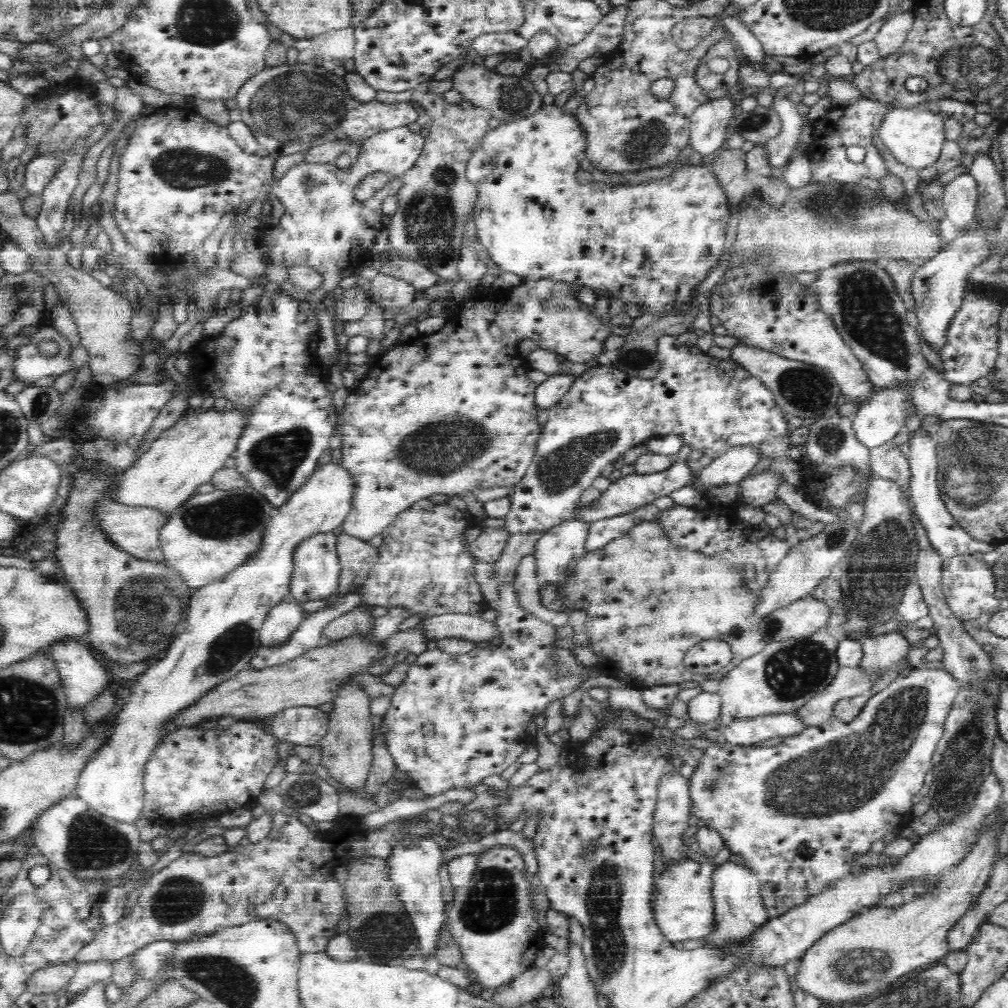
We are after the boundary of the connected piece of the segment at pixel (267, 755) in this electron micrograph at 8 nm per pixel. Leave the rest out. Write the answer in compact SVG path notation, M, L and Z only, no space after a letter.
M237 720L227 727L216 725L214 730L203 730L199 726L175 729L167 740L162 742L146 766L141 816L162 826L175 826L201 822L204 818L242 807L264 790L265 778L278 761L280 742L282 740L272 736L264 727L249 720Z

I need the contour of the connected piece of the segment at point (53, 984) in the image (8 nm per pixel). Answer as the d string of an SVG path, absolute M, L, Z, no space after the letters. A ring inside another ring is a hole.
M75 961L60 966L47 966L32 973L26 982L26 990L35 996L61 993L63 986L72 978L78 964Z

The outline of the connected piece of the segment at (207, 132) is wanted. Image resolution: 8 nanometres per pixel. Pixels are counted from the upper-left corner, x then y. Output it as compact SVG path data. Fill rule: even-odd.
M161 108L156 109L153 113L145 115L140 119L140 122L136 123L130 139L126 142L122 154L118 156L120 161L120 176L118 178L117 191L115 196L115 210L113 213L113 222L115 227L134 245L134 247L148 252L153 258L160 256L161 254L169 254L170 257L178 257L189 252L193 252L198 249L204 240L214 231L218 222L229 211L238 213L240 205L243 201L253 200L257 197L256 190L258 187L272 182L275 177L275 165L277 162L276 156L258 156L255 152L248 152L242 146L236 143L236 140L229 134L227 127L210 122L206 117L196 114L188 114L188 116L178 116L178 108L164 108L162 112Z

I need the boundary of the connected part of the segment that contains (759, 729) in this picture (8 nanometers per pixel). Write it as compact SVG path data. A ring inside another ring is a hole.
M798 713L734 720L724 730L722 740L731 745L752 745L769 738L798 736L808 727L808 723Z

